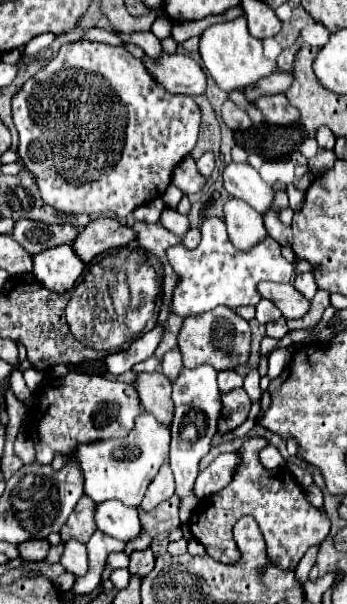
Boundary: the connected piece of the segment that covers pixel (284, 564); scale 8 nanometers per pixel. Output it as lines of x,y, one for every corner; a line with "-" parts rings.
253,436
243,442
243,446
237,450
237,454
241,456
241,464
237,466
233,480
223,490
203,498
201,504
197,504
193,516
189,518
189,528
193,536
207,548
207,554
211,558
225,564
235,564
239,560
239,548
233,540
233,526
241,516
249,514
257,520
263,532
271,564
281,568
283,572
293,572
307,548
321,544
327,538
331,524
327,514
307,500
305,490
287,468
263,468
263,464
259,462
259,452
265,446
267,440
261,436

